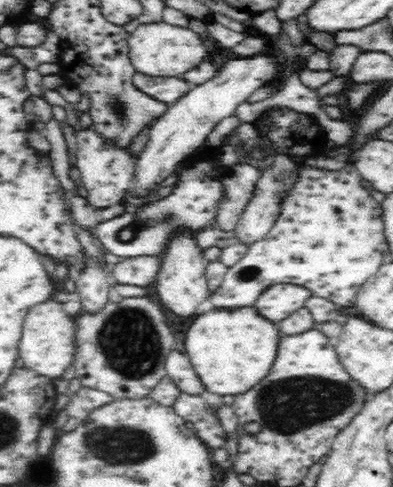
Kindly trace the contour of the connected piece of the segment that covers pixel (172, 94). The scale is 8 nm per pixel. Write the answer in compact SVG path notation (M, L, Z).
M140 72L134 76L133 82L142 92L152 95L160 102L173 104L186 96L196 83L188 82L179 77L162 77L149 76Z

